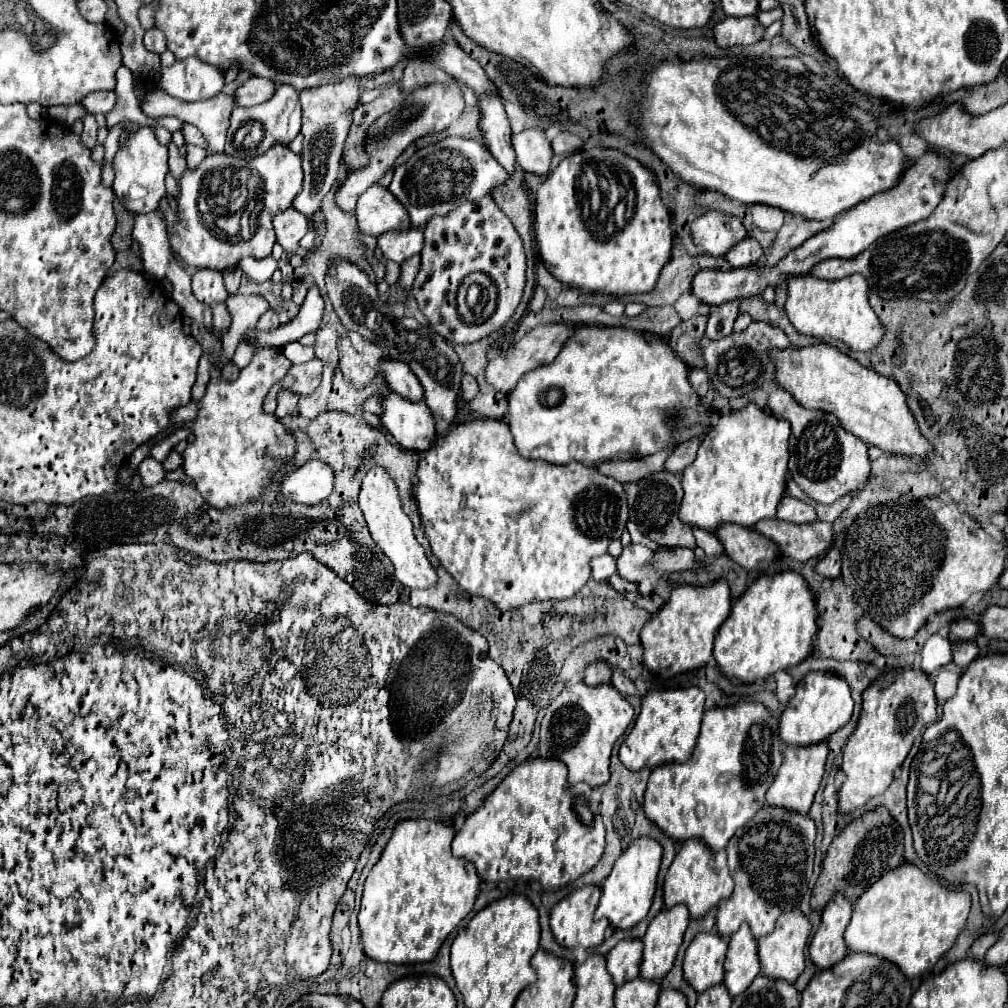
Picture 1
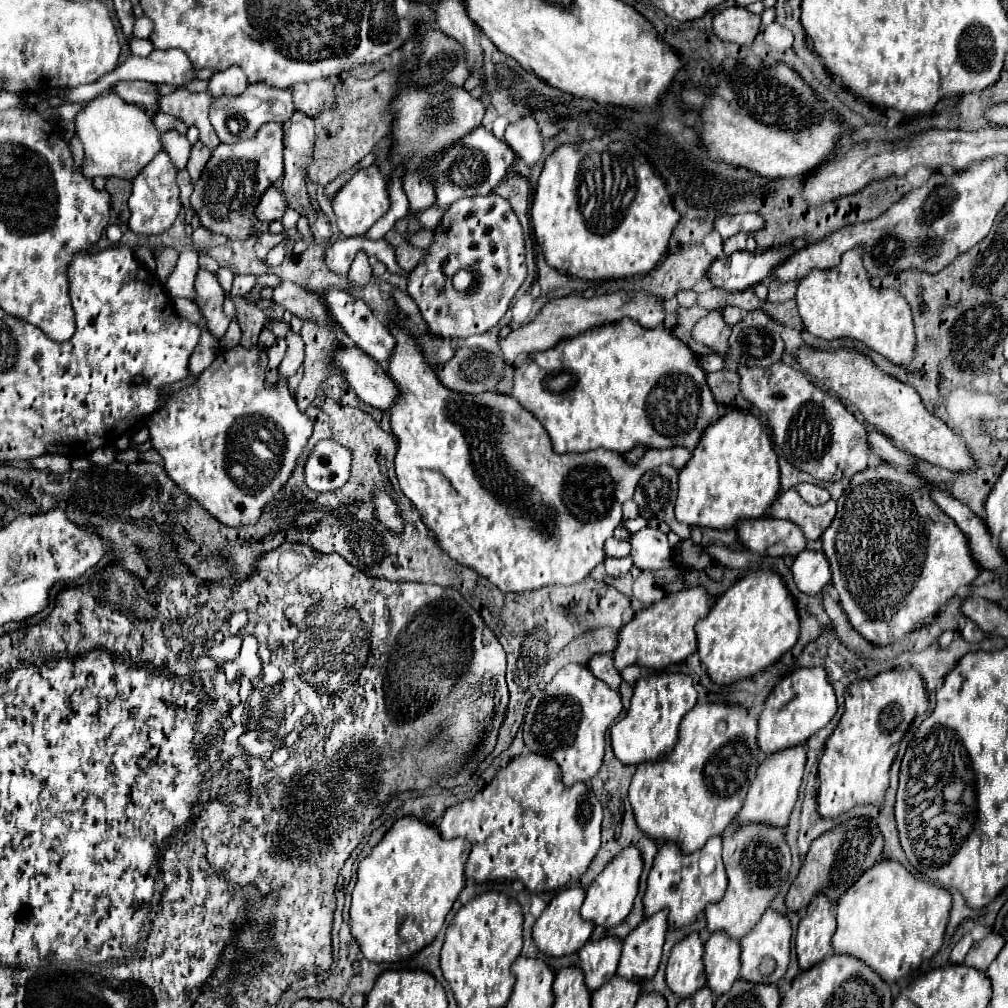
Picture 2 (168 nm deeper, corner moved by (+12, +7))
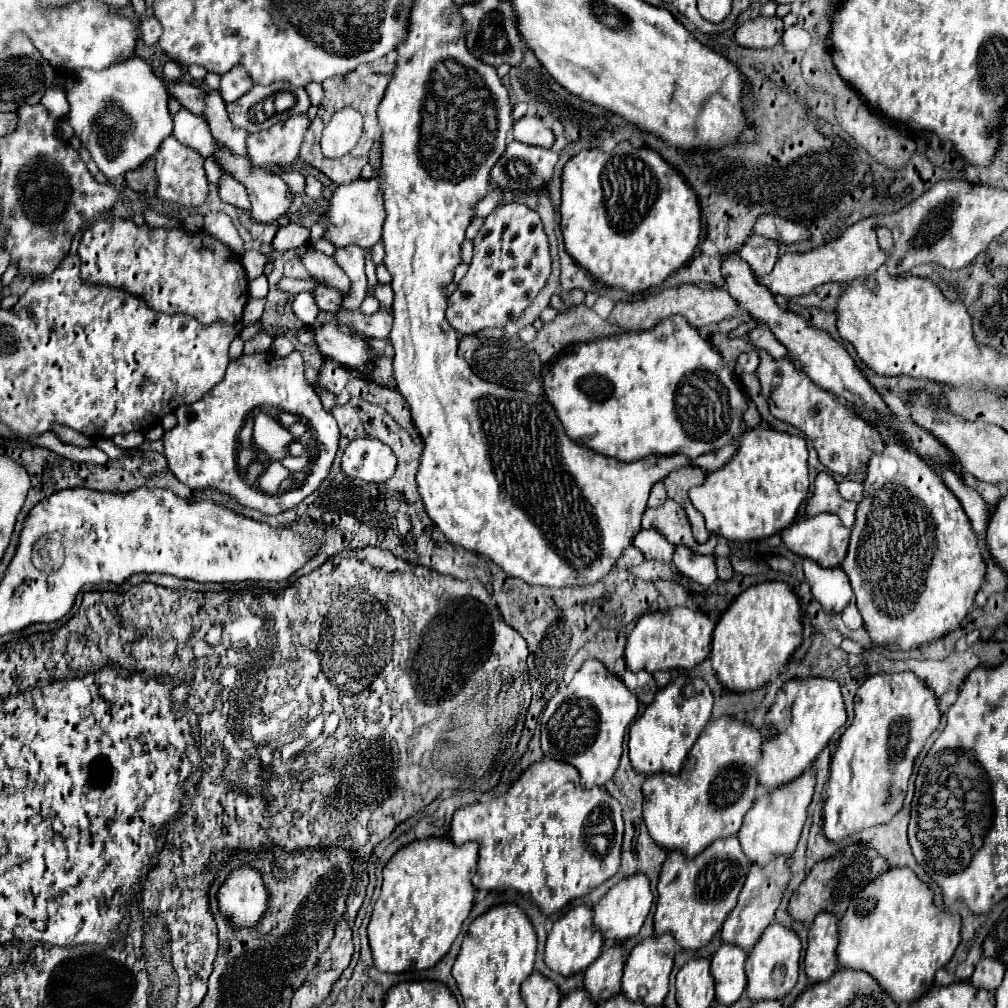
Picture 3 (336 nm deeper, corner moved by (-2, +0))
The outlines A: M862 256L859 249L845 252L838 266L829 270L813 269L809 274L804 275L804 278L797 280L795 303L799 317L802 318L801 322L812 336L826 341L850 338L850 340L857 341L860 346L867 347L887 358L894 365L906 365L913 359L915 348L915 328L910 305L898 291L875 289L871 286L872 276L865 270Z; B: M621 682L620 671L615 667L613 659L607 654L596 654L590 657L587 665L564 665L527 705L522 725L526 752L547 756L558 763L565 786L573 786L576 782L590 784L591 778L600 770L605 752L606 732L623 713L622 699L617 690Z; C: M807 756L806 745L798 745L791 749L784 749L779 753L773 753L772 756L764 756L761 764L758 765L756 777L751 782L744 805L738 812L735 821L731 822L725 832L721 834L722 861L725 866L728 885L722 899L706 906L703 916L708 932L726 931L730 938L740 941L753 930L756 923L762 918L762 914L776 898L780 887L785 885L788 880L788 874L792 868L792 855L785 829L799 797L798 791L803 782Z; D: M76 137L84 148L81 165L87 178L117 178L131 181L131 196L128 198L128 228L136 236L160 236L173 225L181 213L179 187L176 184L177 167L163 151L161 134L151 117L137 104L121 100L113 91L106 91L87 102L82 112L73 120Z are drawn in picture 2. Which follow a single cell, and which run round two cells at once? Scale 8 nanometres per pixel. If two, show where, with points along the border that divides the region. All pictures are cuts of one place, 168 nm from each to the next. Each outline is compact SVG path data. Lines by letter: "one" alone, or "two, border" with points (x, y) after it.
A: one
B: two, border (587, 665), (587, 669), (594, 676), (616, 690)
C: two, border (735, 821), (768, 823), (784, 829)
D: two, border (162, 151), (146, 165), (131, 181)

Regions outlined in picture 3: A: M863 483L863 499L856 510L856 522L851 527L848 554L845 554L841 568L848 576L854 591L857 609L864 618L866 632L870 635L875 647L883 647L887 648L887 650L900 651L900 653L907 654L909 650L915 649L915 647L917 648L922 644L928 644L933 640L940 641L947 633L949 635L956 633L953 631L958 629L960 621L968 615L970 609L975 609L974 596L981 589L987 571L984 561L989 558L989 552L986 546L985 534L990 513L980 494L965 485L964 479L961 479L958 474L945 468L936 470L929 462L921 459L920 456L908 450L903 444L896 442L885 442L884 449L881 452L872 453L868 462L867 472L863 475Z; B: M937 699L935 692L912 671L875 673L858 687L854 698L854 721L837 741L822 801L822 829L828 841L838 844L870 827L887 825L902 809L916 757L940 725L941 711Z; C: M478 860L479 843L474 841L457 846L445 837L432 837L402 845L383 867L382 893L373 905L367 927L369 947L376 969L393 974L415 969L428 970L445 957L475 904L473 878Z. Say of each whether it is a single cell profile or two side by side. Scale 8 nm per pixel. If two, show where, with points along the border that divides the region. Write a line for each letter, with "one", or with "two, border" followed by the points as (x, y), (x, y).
A: two, border (937, 470), (943, 483), (959, 501), (975, 533), (980, 552), (985, 558)
B: one
C: one

